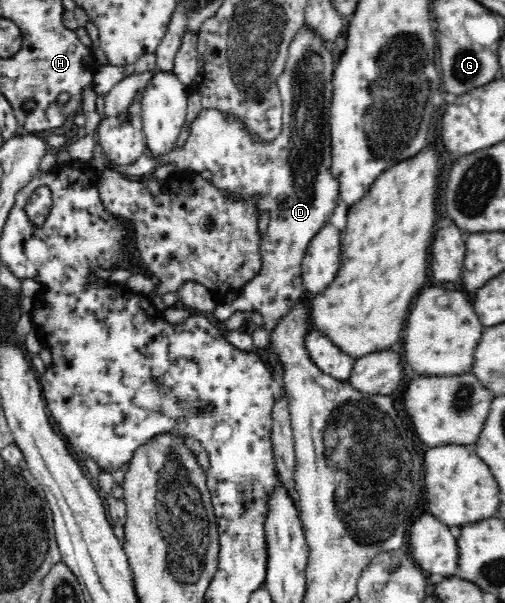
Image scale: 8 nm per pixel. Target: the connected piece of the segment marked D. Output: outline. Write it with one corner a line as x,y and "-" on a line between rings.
304,22
301,28
294,34
288,46
283,70
277,77
276,83
283,101
283,118
281,132
269,141
251,134
247,130
243,119
236,117
227,111
213,108
203,109
195,120
191,122
191,133
187,142
181,146
174,146
166,153
153,155
148,153
137,162
129,166
109,165
105,159
106,168
115,169
121,174
141,177
147,172
153,172
161,166
177,166
186,172
201,173
210,171
213,183
223,189
240,195
241,197
259,197
258,206
262,212
270,214
269,227
262,236
261,258
262,268
250,282
240,289
229,291
227,296
217,299
217,304
209,313
211,318
226,322
235,312
259,312
264,320
264,326
271,330
281,315
290,309
290,306
301,296
306,295
306,288
302,278
303,258
312,239
317,232
326,225
329,217
337,206
338,180
330,171
331,164
331,141
329,115
332,103
332,76
336,69
333,54
327,50
327,41
323,35
317,33
308,22

